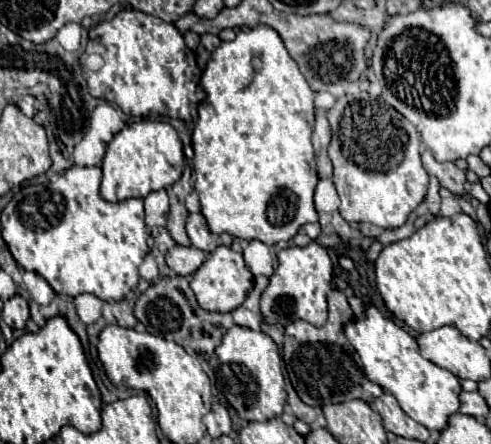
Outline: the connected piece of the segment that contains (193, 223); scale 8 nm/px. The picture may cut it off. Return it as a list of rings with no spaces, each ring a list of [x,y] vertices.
[[[188,213],[186,233],[188,233],[188,237],[190,237],[190,241],[192,241],[192,245],[196,249],[202,249],[202,251],[212,253],[220,245],[220,237],[214,235],[208,229],[208,223],[202,217],[202,213]]]

